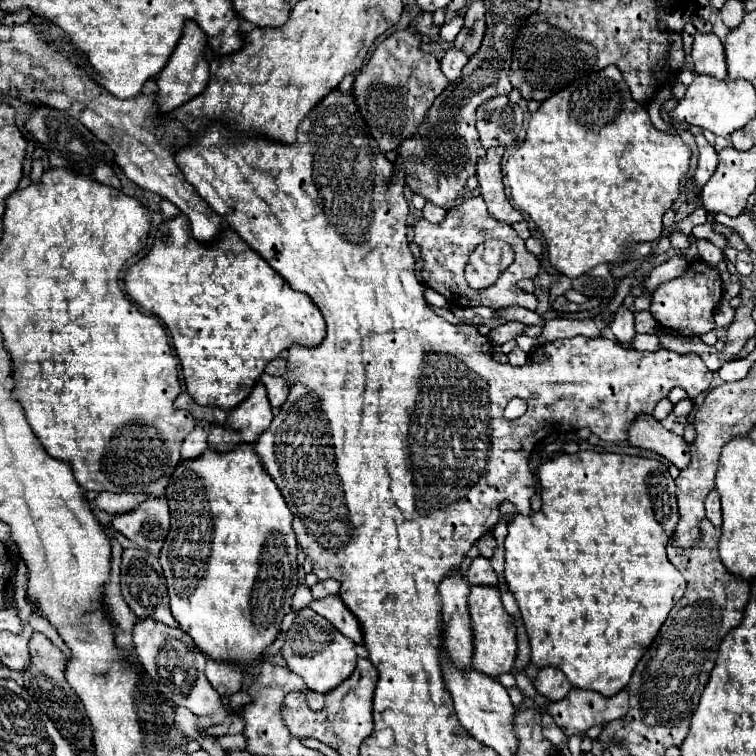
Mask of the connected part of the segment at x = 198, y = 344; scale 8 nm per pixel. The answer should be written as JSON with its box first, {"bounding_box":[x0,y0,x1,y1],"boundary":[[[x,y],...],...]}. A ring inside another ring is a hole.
{"bounding_box":[125,214,325,410],"boundary":[[[185,214],[159,224],[147,256],[125,272],[125,290],[143,310],[161,318],[171,332],[181,360],[185,388],[201,406],[219,406],[223,410],[235,408],[249,396],[269,360],[277,358],[293,344],[315,346],[325,336],[325,320],[321,310],[313,306],[313,300],[303,292],[289,288],[285,278],[279,272],[273,272],[257,252],[247,248],[235,230],[225,228],[217,240],[201,244],[191,238],[189,218]]]}

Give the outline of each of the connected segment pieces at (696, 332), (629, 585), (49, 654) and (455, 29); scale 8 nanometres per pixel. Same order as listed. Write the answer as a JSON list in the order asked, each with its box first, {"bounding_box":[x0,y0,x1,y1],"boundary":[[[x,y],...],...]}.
[{"bounding_box":[649,260,723,336],"boundary":[[[695,260],[689,264],[689,268],[683,276],[663,282],[653,292],[649,310],[663,328],[675,330],[683,336],[701,336],[715,328],[713,314],[715,314],[721,298],[723,298],[723,286],[721,286],[719,268],[707,264],[705,260]]]},{"bounding_box":[505,452,687,696],"boundary":[[[575,452],[575,454],[559,454],[549,462],[539,466],[539,482],[541,482],[541,500],[543,506],[539,512],[523,516],[515,514],[507,522],[507,538],[505,538],[505,580],[509,584],[509,592],[515,596],[517,606],[521,610],[523,624],[531,642],[531,662],[537,666],[557,666],[565,672],[567,680],[583,690],[595,690],[603,696],[613,696],[623,690],[631,678],[635,664],[641,660],[645,648],[657,636],[661,624],[665,622],[669,610],[683,596],[687,582],[681,572],[667,558],[667,542],[679,522],[677,498],[675,498],[675,480],[669,476],[669,466],[661,460],[627,456],[627,454],[611,454],[611,452]]]},{"bounding_box":[23,634,93,752],"boundary":[[[33,634],[29,640],[29,652],[33,654],[31,658],[31,666],[23,672],[23,680],[25,680],[25,690],[29,692],[29,696],[33,696],[39,704],[41,710],[53,720],[55,728],[61,732],[61,736],[71,744],[71,748],[75,752],[93,752],[93,726],[85,714],[85,708],[79,700],[79,696],[73,692],[73,688],[67,684],[65,680],[65,664],[67,664],[67,656],[51,644],[51,640],[43,634]]]},{"bounding_box":[439,16,463,42],"boundary":[[[455,16],[453,20],[445,22],[445,24],[441,26],[441,32],[439,32],[441,40],[445,40],[445,42],[453,42],[453,40],[455,40],[455,36],[459,34],[461,26],[463,26],[463,18],[461,18],[461,16]]]}]

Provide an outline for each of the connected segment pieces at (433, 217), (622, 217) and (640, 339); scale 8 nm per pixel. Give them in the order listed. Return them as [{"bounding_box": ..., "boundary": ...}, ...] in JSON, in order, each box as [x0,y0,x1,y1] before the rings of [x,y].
[{"bounding_box":[423,202,447,224],"boundary":[[[427,202],[425,208],[423,208],[423,218],[429,220],[429,222],[433,222],[433,224],[441,222],[445,218],[445,214],[447,214],[447,210],[441,208],[441,206],[435,206],[433,202]]]},{"bounding_box":[505,66,691,278],"boundary":[[[607,66],[605,70],[597,72],[595,84],[585,86],[585,88],[577,88],[577,90],[565,88],[565,90],[549,96],[549,100],[541,102],[539,110],[531,114],[531,120],[527,124],[527,136],[525,136],[523,144],[509,156],[507,166],[505,166],[505,174],[507,174],[507,184],[511,188],[511,198],[513,198],[515,206],[519,210],[527,212],[531,216],[531,220],[539,226],[539,230],[543,232],[543,236],[547,240],[547,252],[549,252],[549,260],[551,260],[553,268],[559,274],[565,274],[569,278],[577,278],[579,274],[591,270],[597,264],[621,262],[625,244],[629,244],[629,242],[651,242],[651,240],[657,240],[661,236],[661,232],[663,232],[661,216],[665,214],[665,210],[669,210],[673,206],[673,202],[681,194],[681,182],[683,182],[685,172],[689,168],[689,156],[691,156],[691,150],[683,144],[683,140],[679,136],[661,132],[651,124],[647,110],[631,98],[631,92],[629,92],[619,68]]]},{"bounding_box":[625,334,659,352],"boundary":[[[637,334],[633,338],[633,344],[625,344],[627,348],[635,348],[635,350],[647,350],[647,352],[653,352],[653,350],[659,350],[659,338],[653,336],[653,334]]]}]

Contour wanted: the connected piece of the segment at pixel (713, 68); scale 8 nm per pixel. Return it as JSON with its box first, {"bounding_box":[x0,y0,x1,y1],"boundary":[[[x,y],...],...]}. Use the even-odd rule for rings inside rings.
{"bounding_box":[691,32,727,80],"boundary":[[[713,32],[695,36],[691,56],[693,56],[697,72],[709,74],[709,76],[715,76],[721,80],[727,78],[725,48],[723,48],[723,42]]]}

